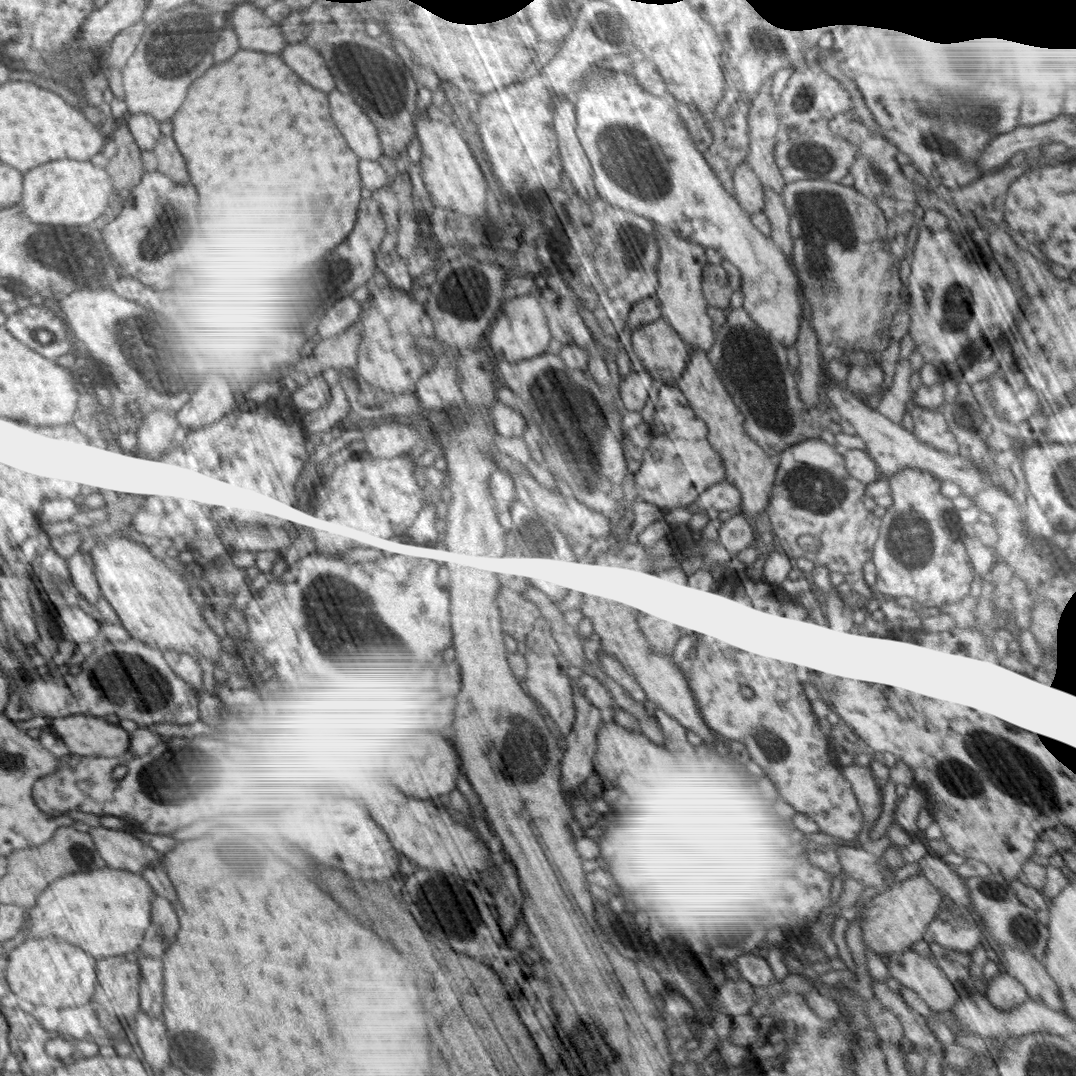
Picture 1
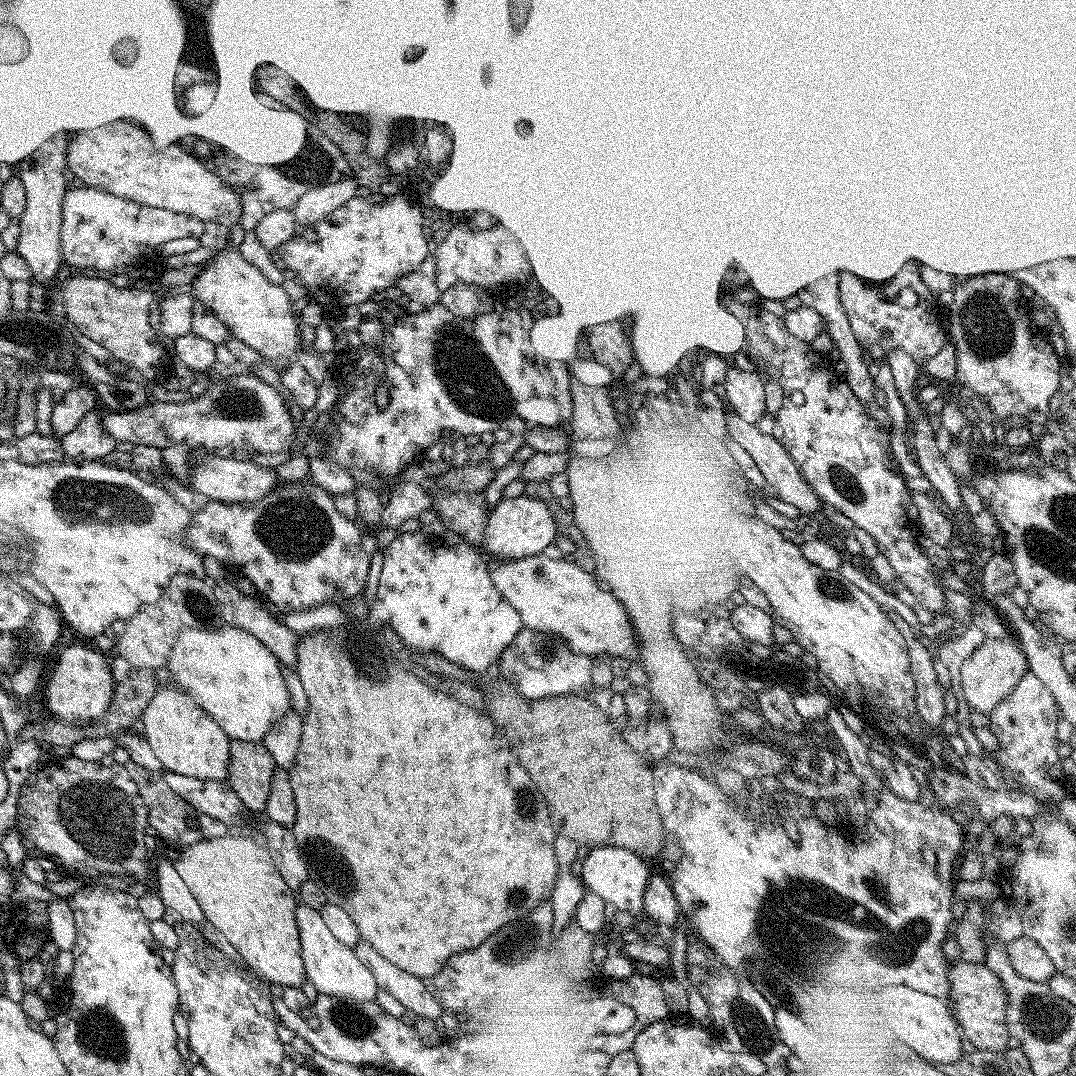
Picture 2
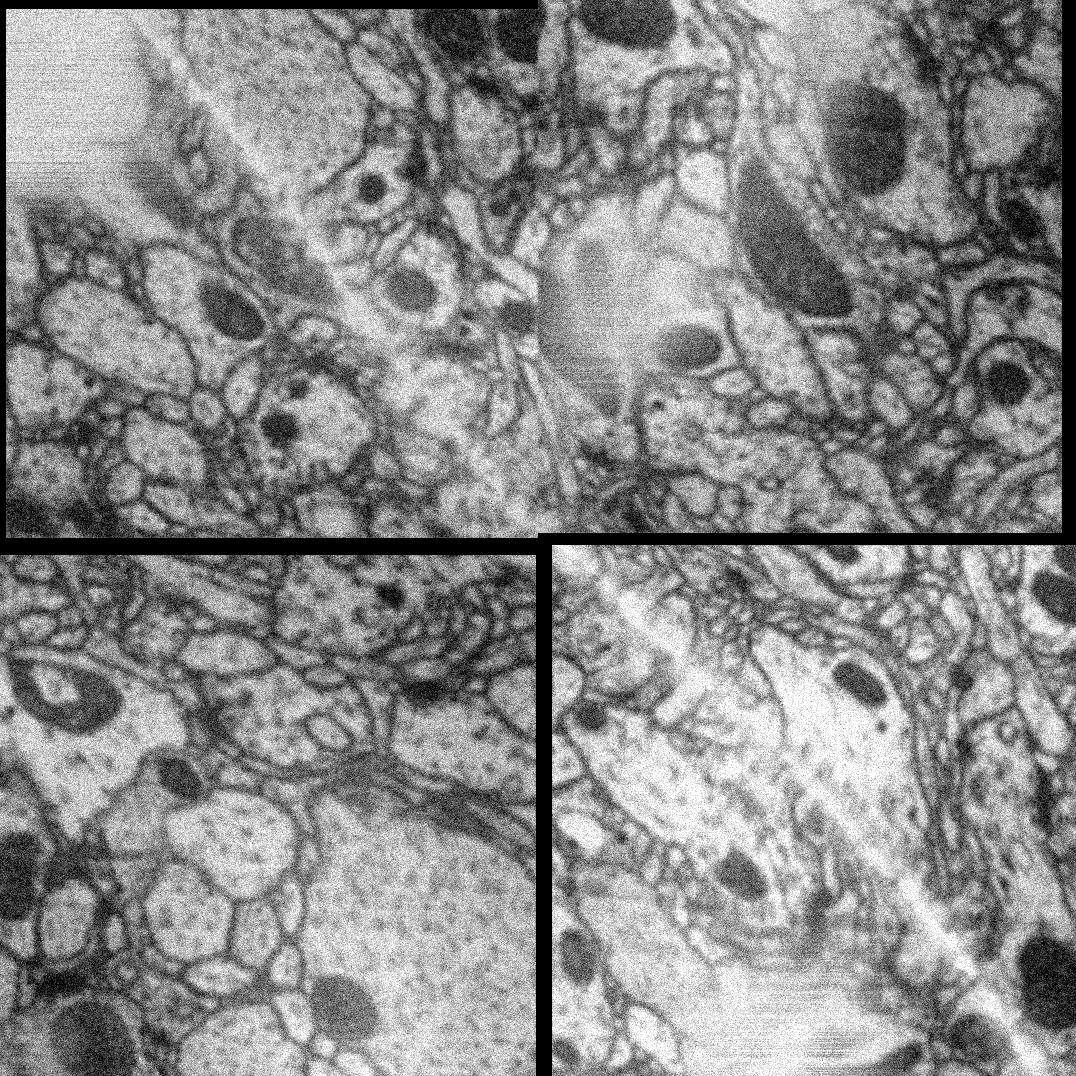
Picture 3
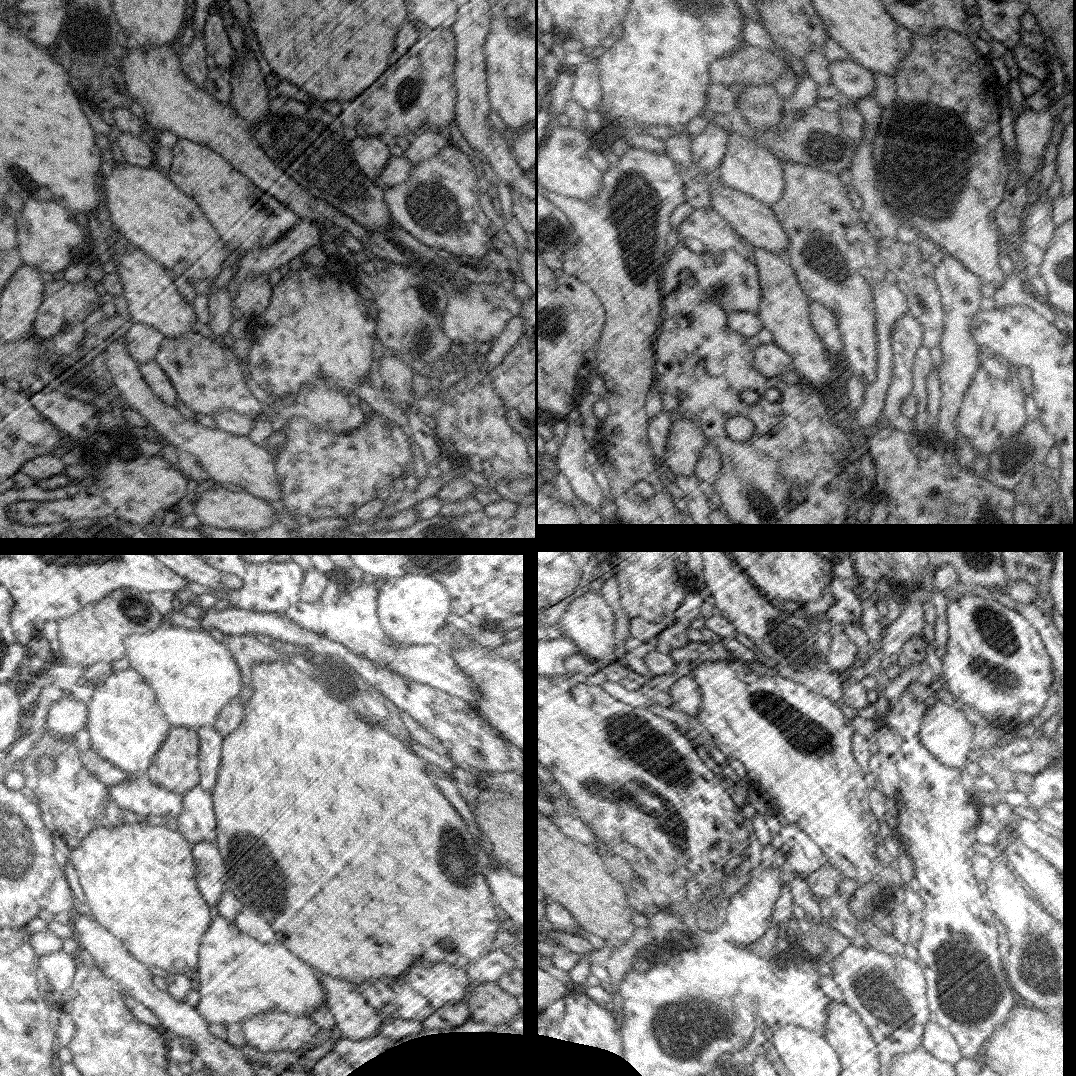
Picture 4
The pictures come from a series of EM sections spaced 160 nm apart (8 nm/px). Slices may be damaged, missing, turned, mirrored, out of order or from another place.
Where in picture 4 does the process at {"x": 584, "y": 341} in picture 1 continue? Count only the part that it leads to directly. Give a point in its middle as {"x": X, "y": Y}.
{"x": 587, "y": 91}

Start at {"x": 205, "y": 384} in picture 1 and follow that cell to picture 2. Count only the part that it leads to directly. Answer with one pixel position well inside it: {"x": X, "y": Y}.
{"x": 321, "y": 203}

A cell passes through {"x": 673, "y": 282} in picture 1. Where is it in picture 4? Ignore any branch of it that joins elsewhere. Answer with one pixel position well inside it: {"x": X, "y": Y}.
{"x": 748, "y": 167}

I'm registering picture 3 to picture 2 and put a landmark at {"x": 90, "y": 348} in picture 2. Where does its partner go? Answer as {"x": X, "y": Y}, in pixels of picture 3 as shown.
{"x": 41, "y": 516}

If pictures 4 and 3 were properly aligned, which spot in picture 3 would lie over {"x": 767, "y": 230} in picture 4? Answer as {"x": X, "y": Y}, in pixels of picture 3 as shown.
{"x": 735, "y": 261}

